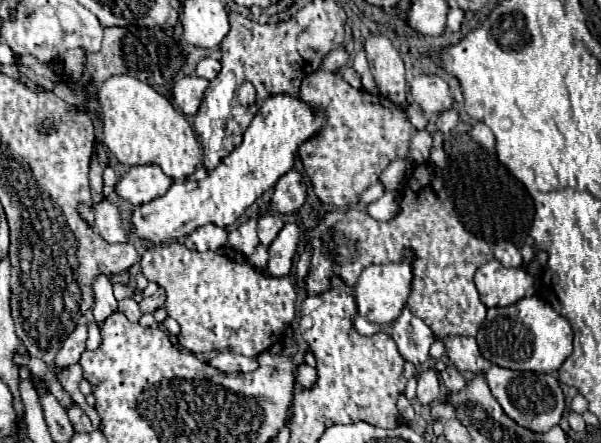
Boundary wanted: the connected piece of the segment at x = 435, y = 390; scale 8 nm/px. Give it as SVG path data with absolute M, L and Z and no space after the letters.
M425 370L417 378L417 400L421 404L431 404L439 396L439 376L435 370Z

